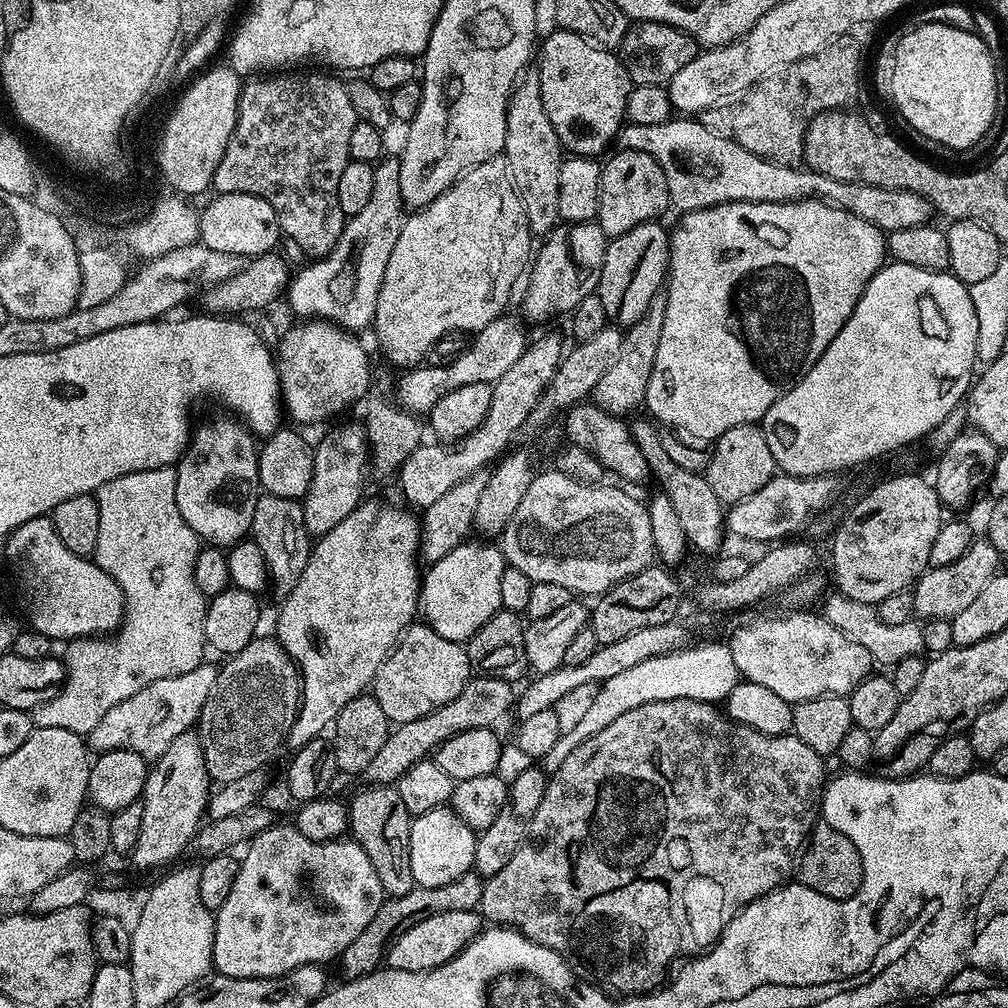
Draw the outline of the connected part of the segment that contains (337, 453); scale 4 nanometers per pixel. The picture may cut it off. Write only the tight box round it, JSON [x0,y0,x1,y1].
[302,424,369,537]

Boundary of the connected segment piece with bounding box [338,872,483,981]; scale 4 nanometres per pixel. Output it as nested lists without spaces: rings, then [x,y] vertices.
[[[471,872],[446,886],[422,887],[417,885],[404,895],[385,899],[374,918],[370,918],[370,926],[346,946],[346,950],[338,957],[340,972],[345,981],[357,980],[366,974],[375,972],[381,967],[386,954],[386,947],[406,929],[425,918],[433,917],[434,914],[450,913],[451,911],[472,910],[475,911],[480,904],[483,879],[476,873]]]

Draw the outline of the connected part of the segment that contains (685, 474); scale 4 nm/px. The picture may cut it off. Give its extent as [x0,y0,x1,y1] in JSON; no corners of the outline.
[628,418,726,556]

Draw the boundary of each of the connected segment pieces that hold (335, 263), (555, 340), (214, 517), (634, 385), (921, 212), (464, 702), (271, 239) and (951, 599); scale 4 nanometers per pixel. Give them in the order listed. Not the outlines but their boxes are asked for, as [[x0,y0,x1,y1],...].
[[286,126,408,334],[398,336,566,506],[176,419,262,550],[594,294,664,418],[614,118,934,234],[365,676,514,785],[199,192,282,258],[910,542,1002,622]]

